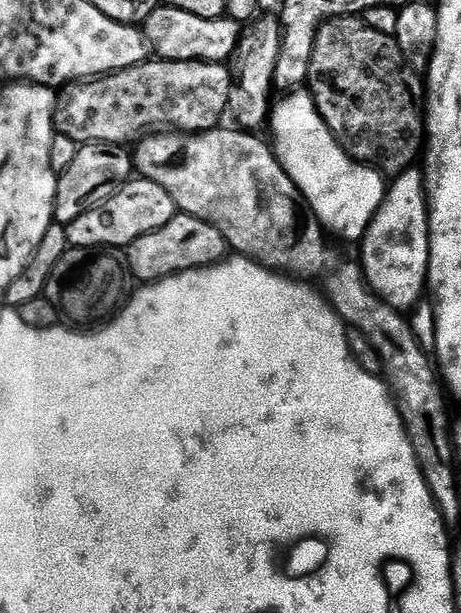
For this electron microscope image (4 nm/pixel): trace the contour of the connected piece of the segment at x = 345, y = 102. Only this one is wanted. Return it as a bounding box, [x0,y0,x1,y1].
[308,18,424,178]

